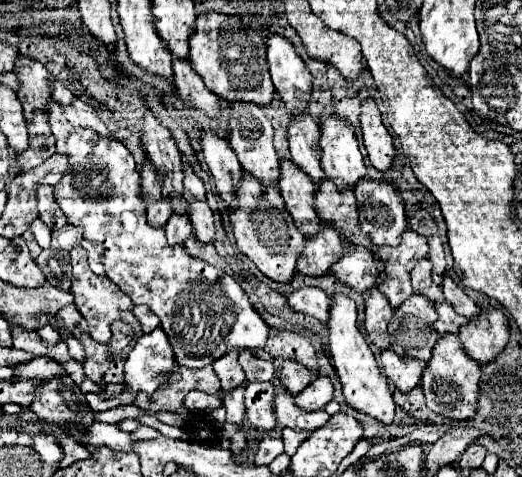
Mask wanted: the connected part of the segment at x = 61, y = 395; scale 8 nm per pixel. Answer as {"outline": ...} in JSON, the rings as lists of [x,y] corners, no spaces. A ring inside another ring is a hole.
{"outline":[[[69,374],[43,380],[39,386],[35,386],[29,408],[39,416],[39,420],[61,426],[89,426],[95,420],[93,410],[85,404],[85,394]]]}

